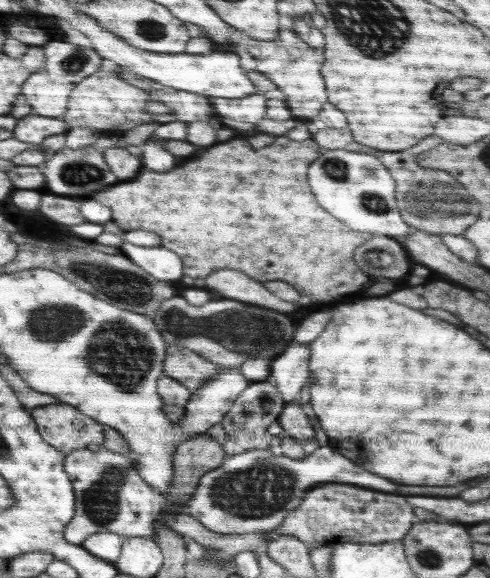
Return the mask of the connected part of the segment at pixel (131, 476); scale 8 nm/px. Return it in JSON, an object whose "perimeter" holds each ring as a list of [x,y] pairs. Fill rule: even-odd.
{"perimeter":[[[100,446],[97,452],[76,449],[64,459],[75,494],[74,516],[64,530],[67,543],[82,544],[95,533],[110,531],[126,538],[156,537],[154,520],[166,505],[164,497],[137,473],[136,465],[127,455],[119,455]]]}

